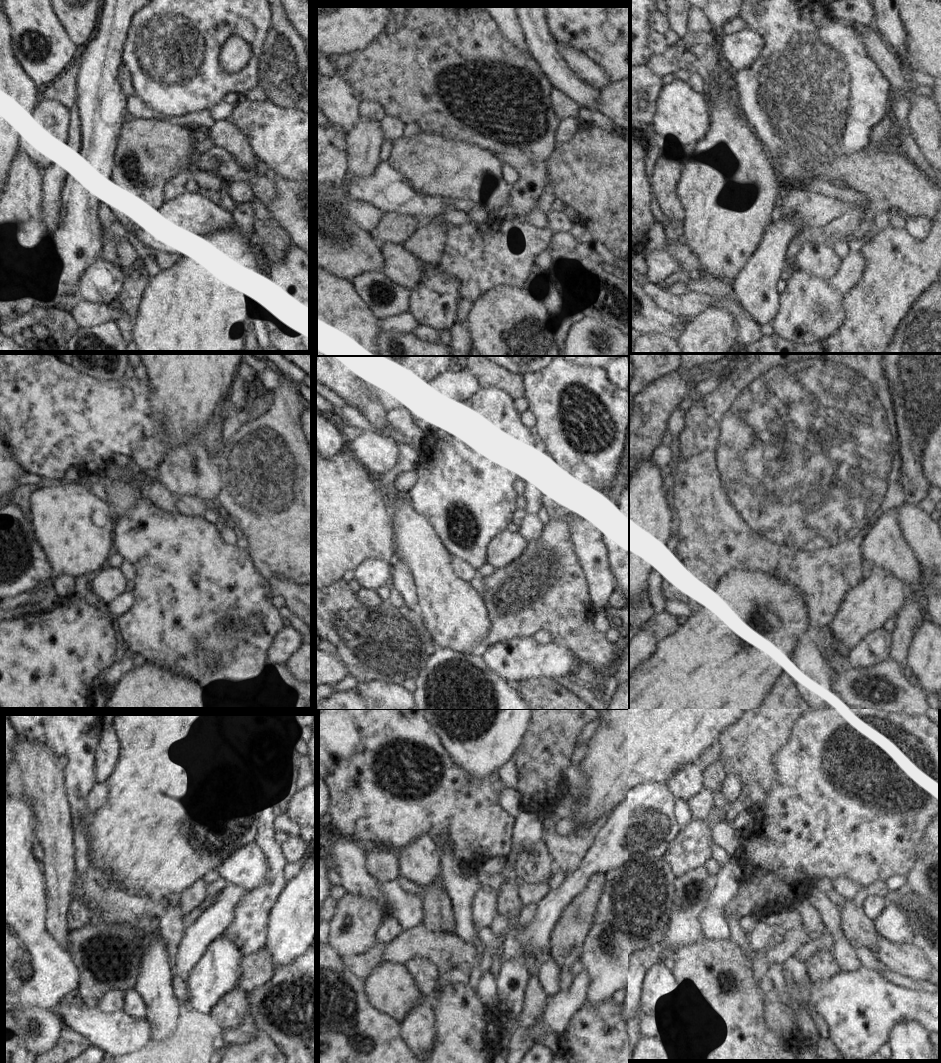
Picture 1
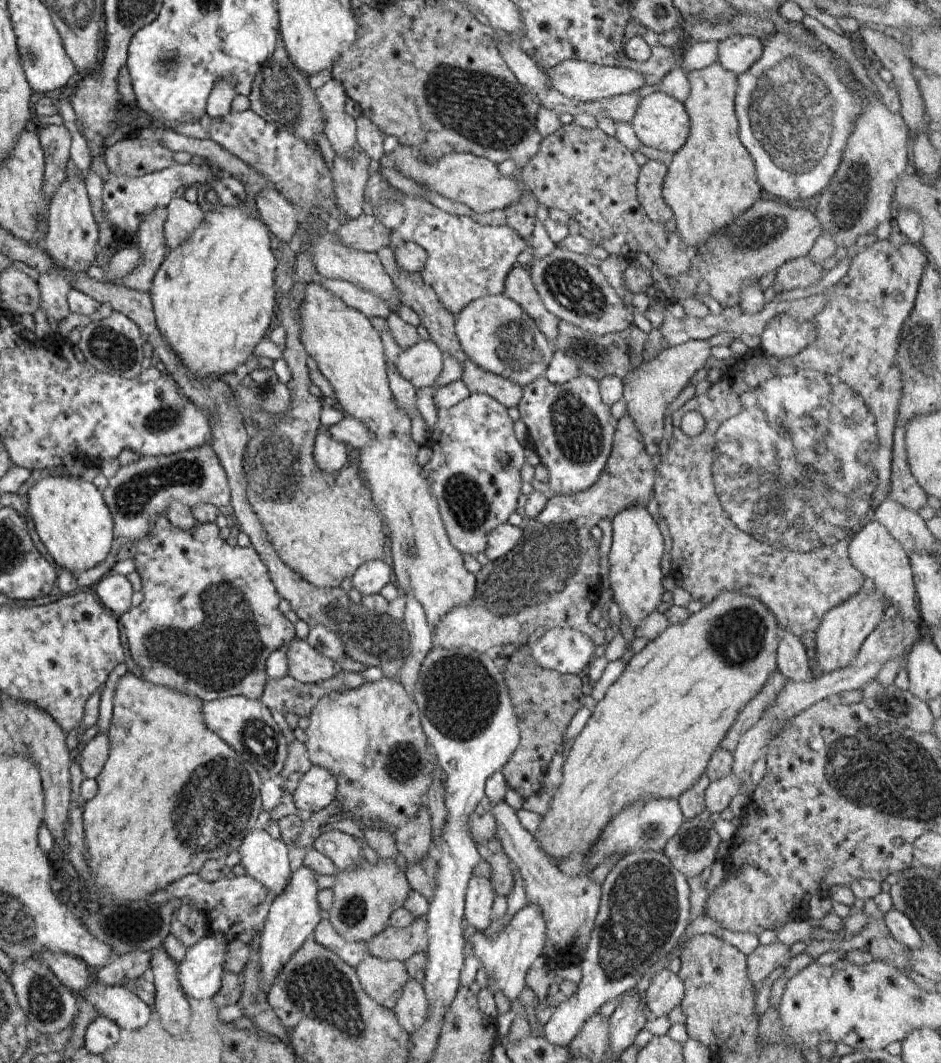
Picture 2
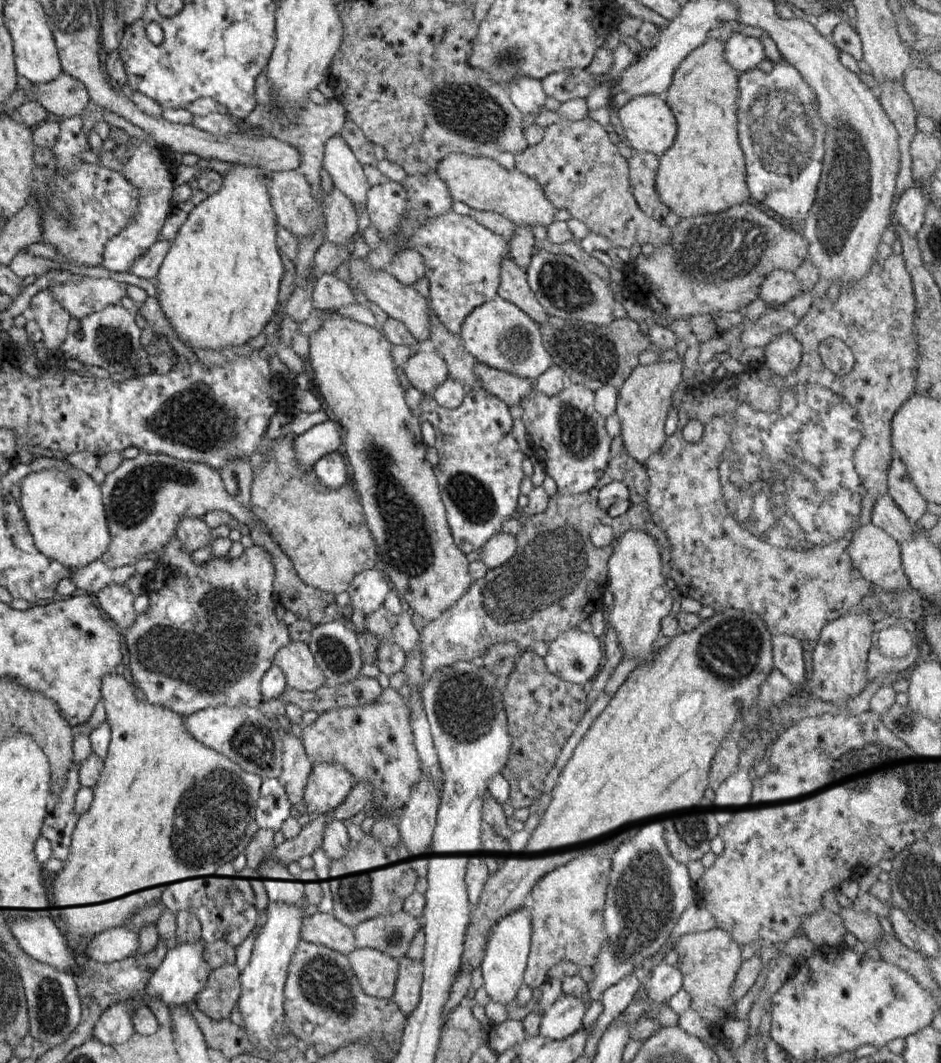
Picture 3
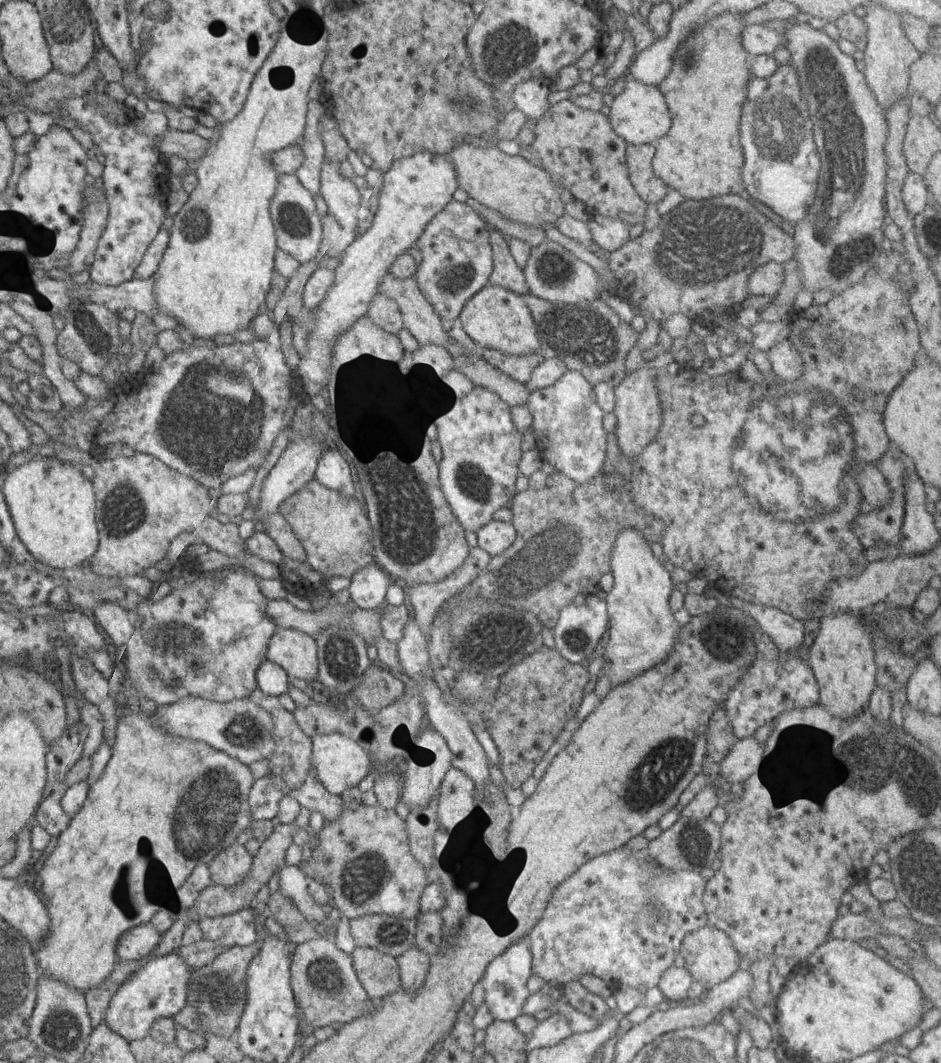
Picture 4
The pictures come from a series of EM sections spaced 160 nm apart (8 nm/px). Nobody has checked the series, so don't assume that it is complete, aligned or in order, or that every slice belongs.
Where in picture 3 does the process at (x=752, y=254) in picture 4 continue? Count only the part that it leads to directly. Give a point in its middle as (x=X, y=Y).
(x=714, y=263)

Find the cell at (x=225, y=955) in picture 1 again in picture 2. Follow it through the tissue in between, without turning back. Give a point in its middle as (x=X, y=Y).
(x=201, y=974)

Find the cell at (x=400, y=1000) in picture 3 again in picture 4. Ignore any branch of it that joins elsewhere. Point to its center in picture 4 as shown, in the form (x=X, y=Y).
(x=414, y=965)

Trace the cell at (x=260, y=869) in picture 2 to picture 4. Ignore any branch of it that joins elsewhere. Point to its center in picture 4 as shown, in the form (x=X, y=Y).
(x=293, y=884)

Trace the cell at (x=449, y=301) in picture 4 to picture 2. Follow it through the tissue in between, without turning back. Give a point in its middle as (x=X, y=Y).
(x=466, y=261)

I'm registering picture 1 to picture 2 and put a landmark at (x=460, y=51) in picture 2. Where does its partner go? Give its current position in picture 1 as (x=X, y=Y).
(x=471, y=50)

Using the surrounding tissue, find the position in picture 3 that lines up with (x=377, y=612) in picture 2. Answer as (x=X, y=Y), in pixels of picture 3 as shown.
(x=378, y=617)

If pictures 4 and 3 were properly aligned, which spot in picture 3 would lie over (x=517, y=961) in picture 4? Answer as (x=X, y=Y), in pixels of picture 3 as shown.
(x=511, y=959)

